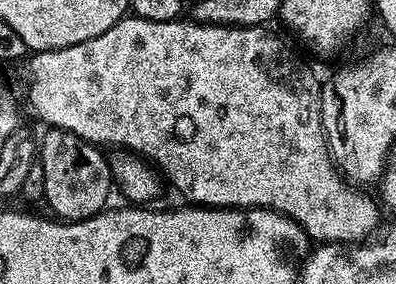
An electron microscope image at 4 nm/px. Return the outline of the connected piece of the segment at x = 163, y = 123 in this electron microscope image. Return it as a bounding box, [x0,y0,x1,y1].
[26,17,380,245]

